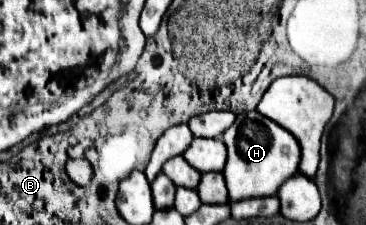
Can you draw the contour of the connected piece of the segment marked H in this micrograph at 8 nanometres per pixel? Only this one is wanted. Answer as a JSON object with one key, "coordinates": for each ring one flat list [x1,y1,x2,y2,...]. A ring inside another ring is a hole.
{"coordinates":[[257,110,247,112,245,118,237,120,229,130,225,130,223,142,229,152,223,174,229,186,231,202,253,196,275,196,281,184,299,172,301,146,297,138,277,122,261,116]]}

